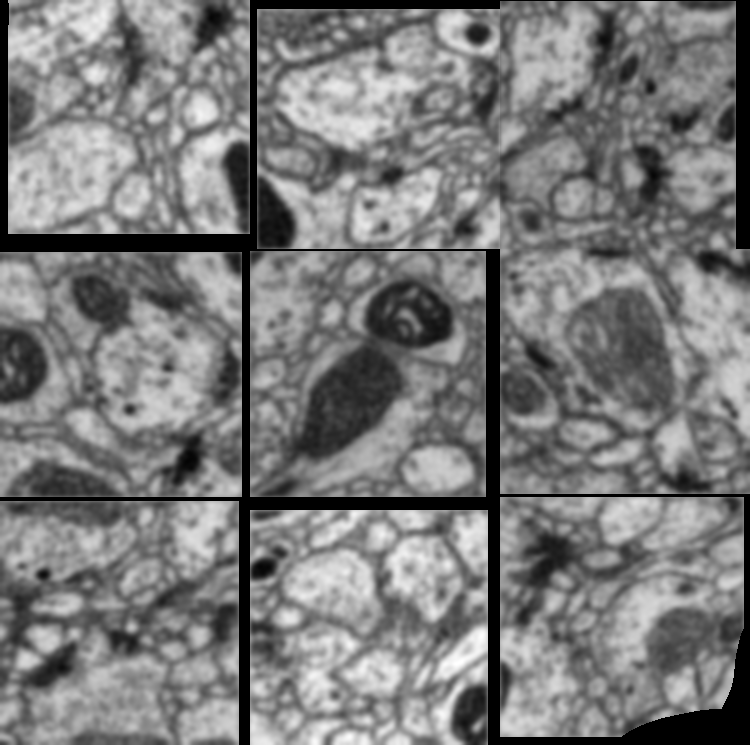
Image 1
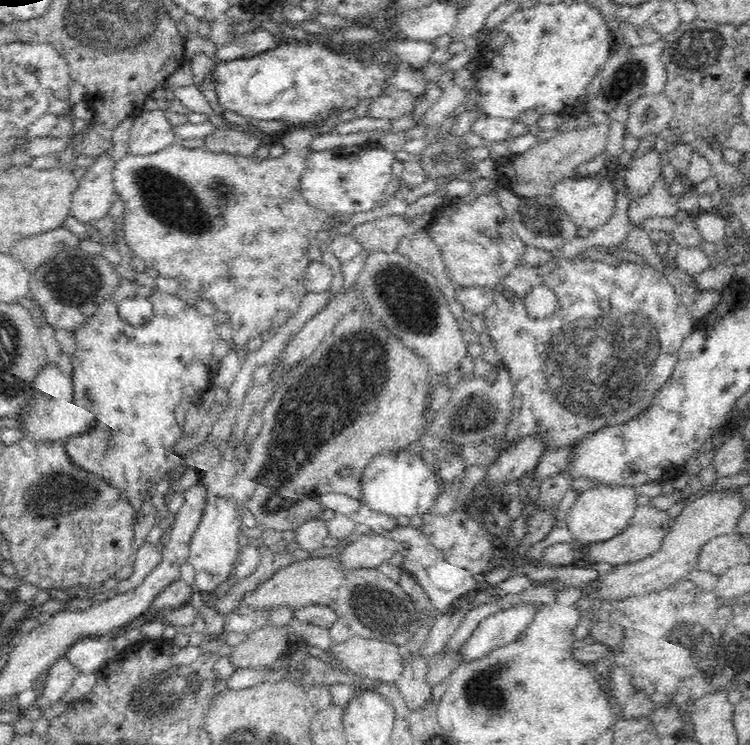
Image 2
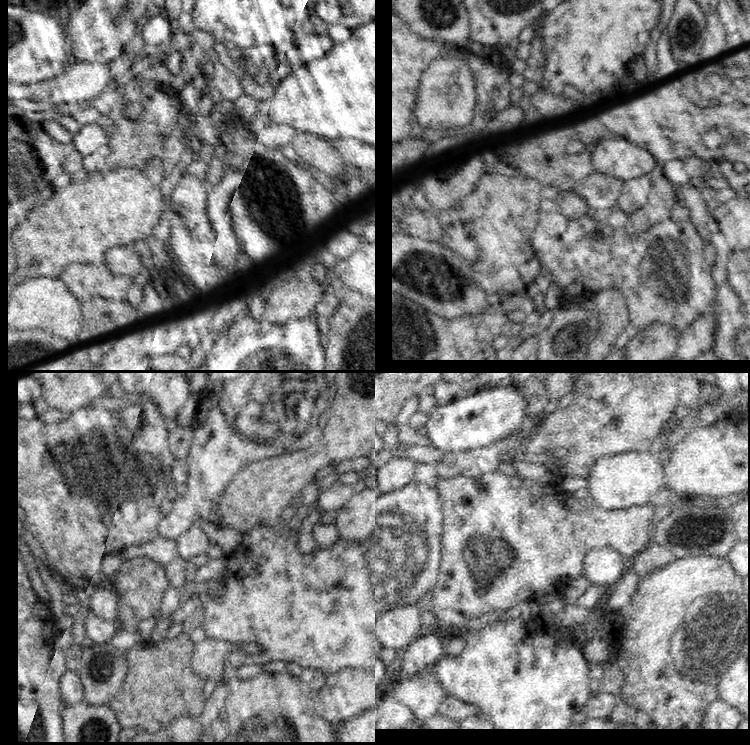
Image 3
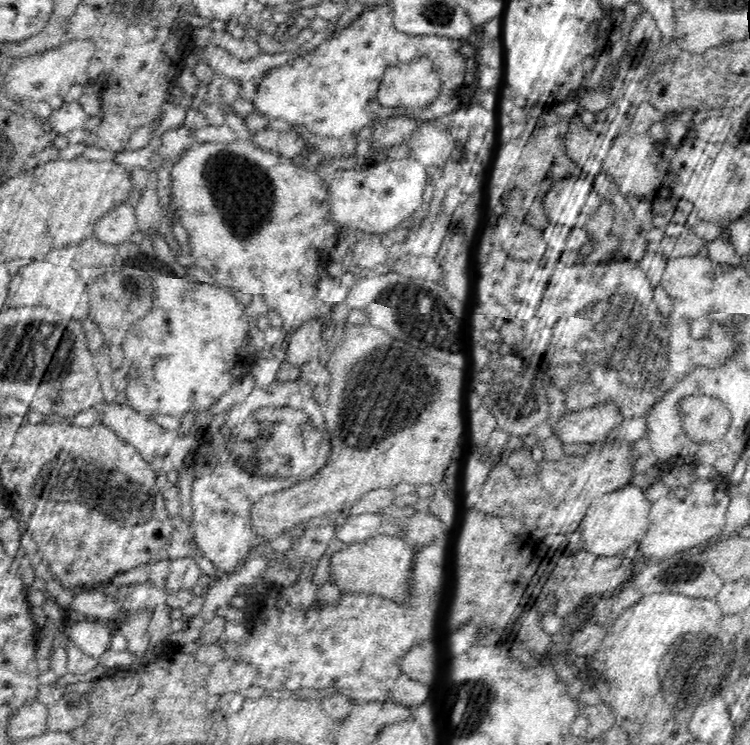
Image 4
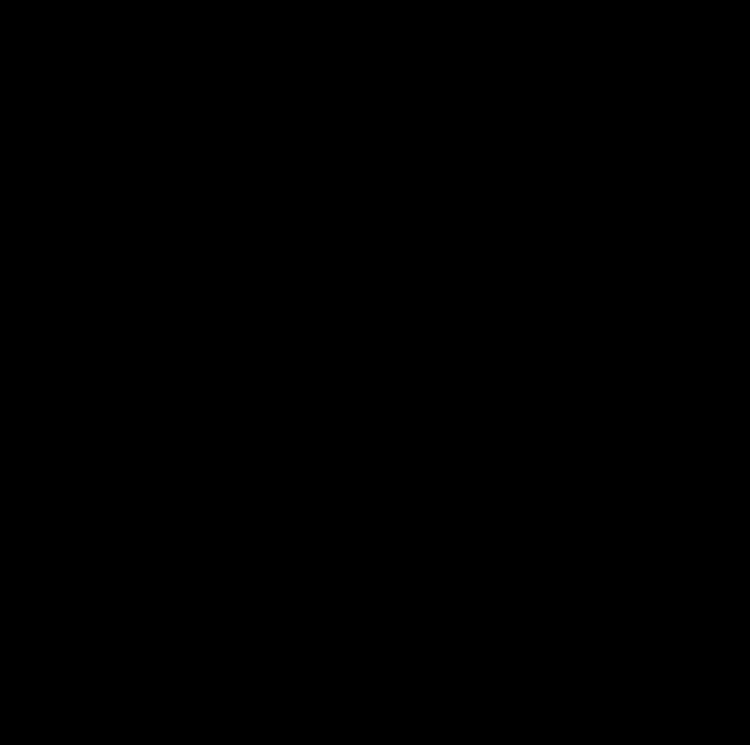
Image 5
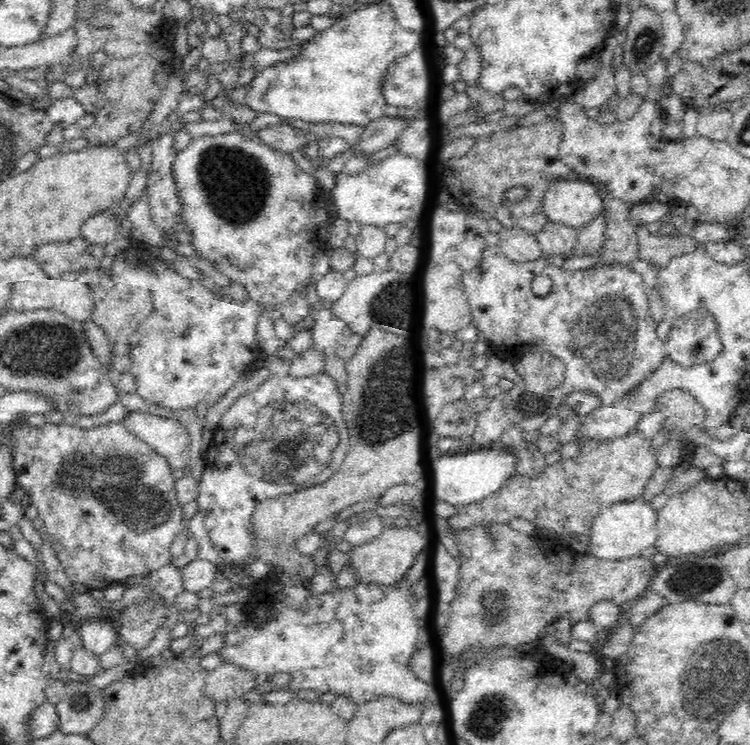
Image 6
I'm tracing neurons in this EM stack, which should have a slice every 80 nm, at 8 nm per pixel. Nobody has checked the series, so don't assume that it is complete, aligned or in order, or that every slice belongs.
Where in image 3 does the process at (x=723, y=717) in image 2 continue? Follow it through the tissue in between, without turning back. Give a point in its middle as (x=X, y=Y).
(x=739, y=686)

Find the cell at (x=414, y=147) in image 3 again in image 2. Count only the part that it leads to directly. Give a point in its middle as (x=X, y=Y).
(x=392, y=106)

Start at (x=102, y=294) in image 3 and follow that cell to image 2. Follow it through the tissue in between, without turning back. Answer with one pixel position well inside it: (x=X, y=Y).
(x=34, y=252)

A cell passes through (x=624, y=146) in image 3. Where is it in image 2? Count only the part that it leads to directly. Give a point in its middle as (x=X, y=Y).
(x=588, y=202)

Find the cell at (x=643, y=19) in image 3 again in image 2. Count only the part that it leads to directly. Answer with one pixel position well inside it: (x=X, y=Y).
(x=539, y=61)

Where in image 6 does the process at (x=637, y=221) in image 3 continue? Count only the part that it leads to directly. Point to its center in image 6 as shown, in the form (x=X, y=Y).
(x=621, y=248)

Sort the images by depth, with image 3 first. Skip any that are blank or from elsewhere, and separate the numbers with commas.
3, 6, 4, 1, 2

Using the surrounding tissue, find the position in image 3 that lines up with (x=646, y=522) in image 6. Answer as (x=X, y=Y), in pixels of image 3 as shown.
(x=652, y=468)

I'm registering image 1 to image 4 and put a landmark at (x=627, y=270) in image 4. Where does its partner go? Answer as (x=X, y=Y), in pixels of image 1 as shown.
(x=633, y=263)

